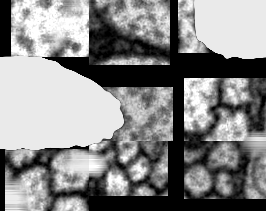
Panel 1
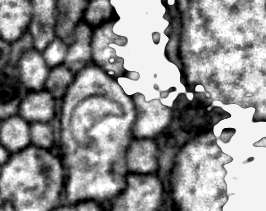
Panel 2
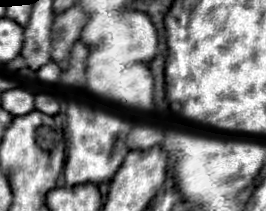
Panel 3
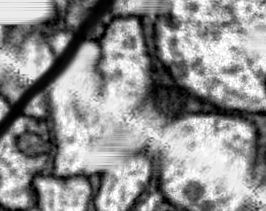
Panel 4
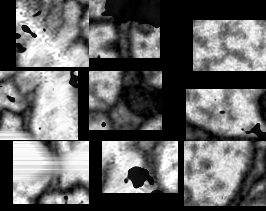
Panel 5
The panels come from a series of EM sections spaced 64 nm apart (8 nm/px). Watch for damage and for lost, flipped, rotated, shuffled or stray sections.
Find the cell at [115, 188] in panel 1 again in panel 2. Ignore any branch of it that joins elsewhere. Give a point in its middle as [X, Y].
[34, 73]

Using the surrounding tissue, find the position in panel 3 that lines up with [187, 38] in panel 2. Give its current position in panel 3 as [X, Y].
[174, 59]

